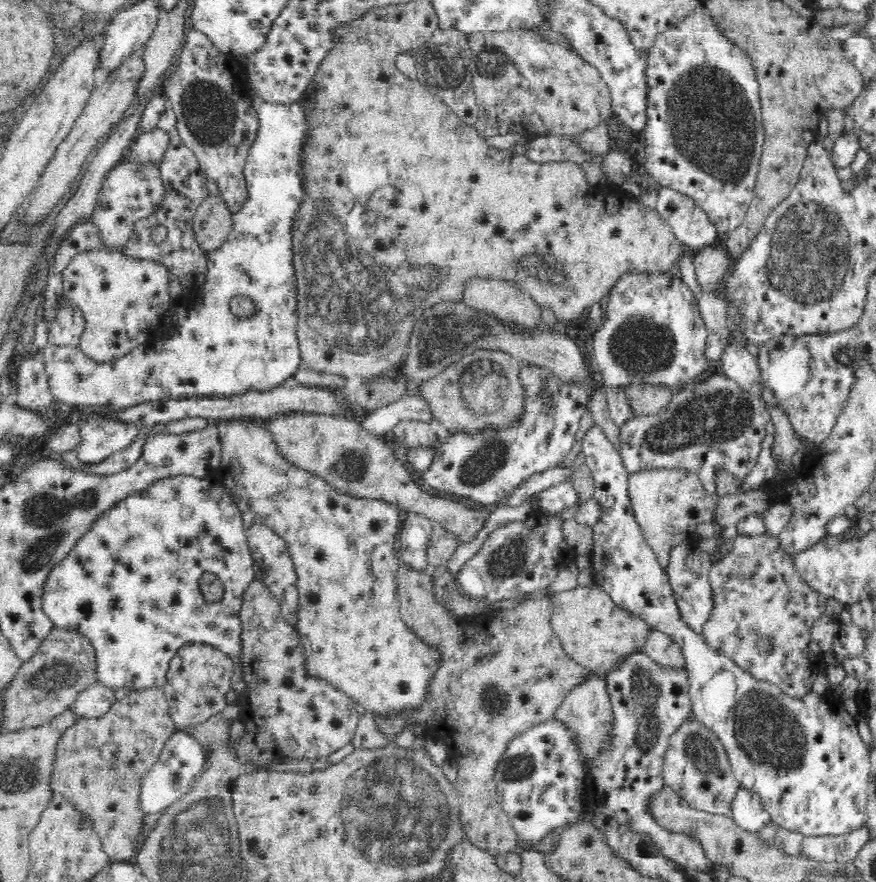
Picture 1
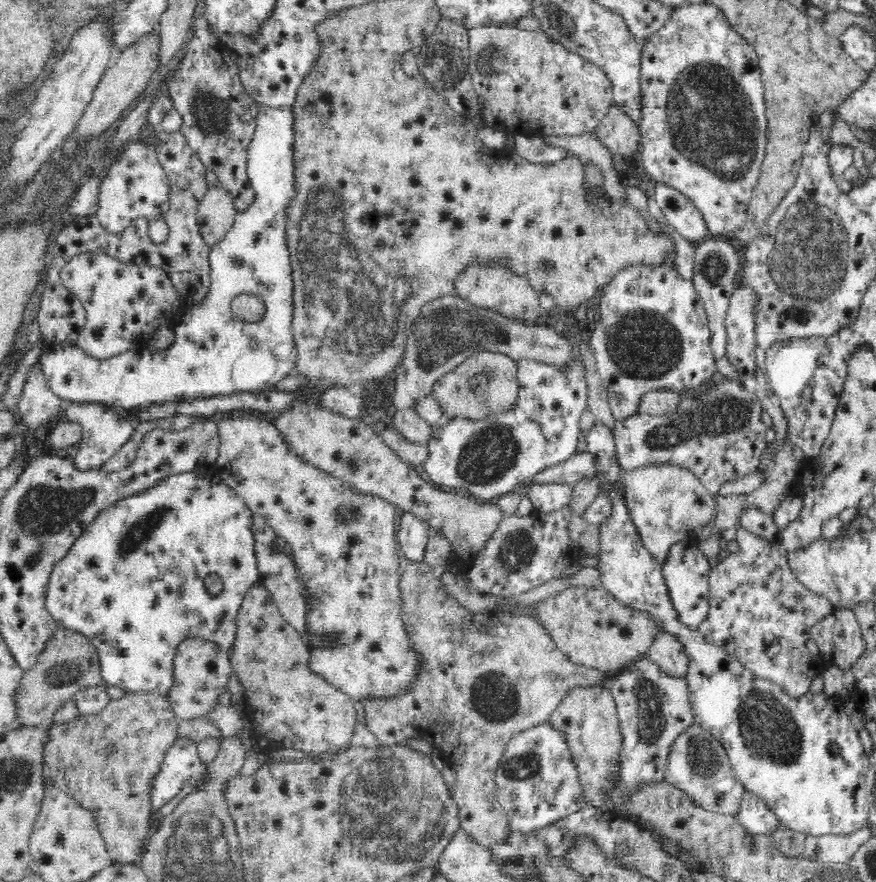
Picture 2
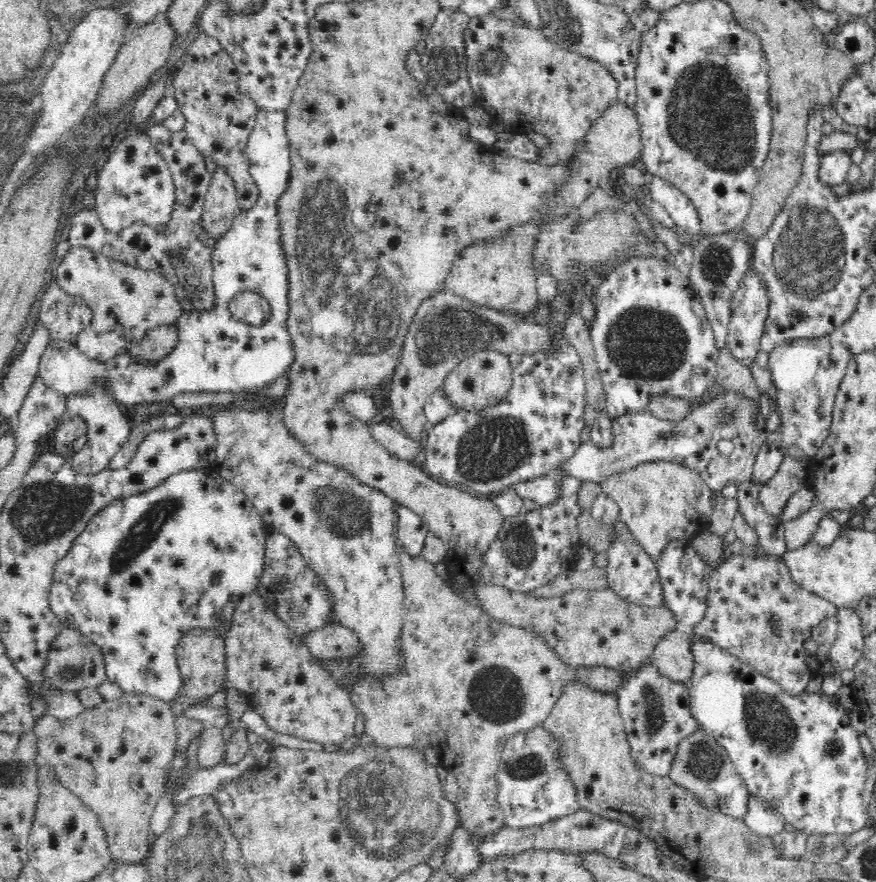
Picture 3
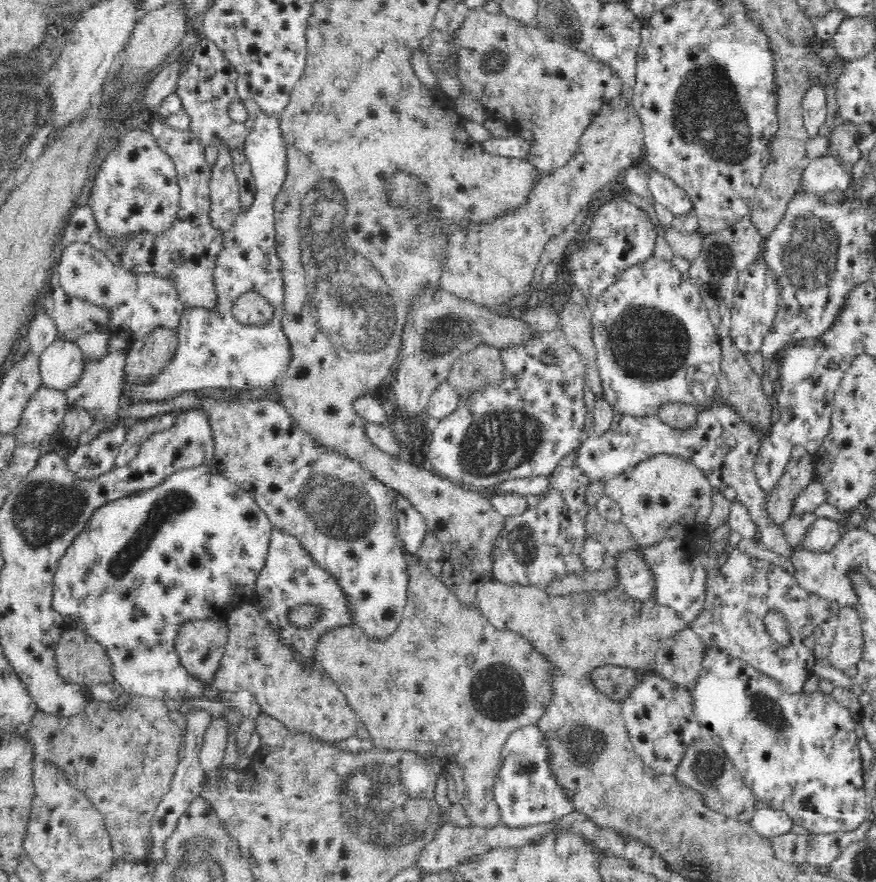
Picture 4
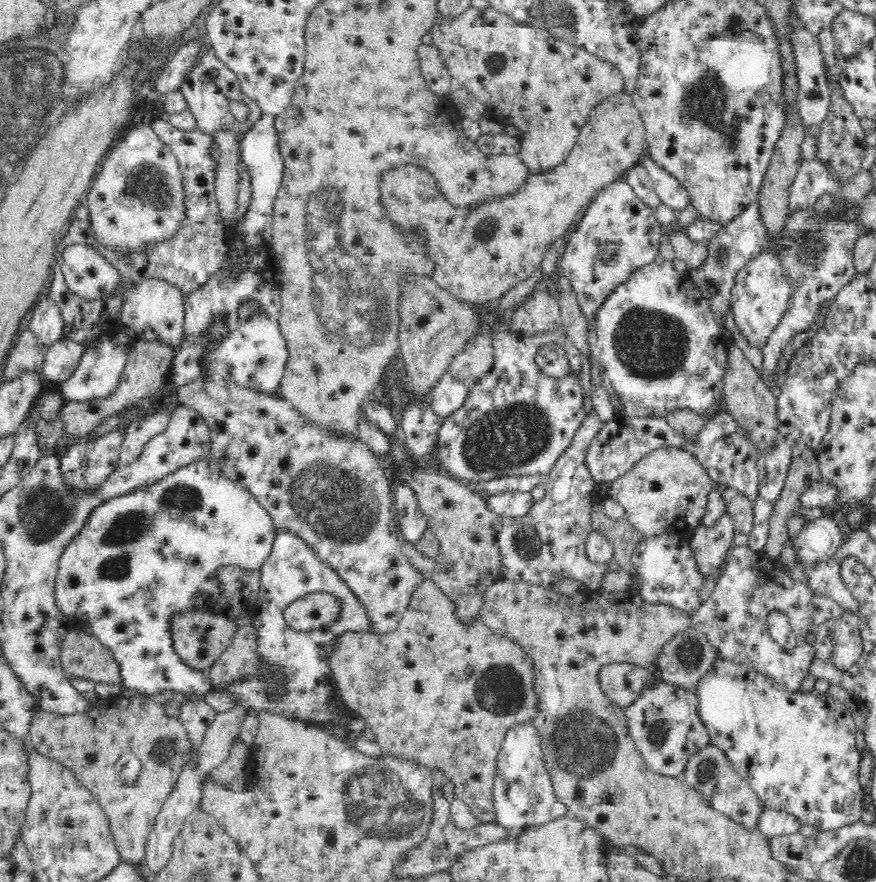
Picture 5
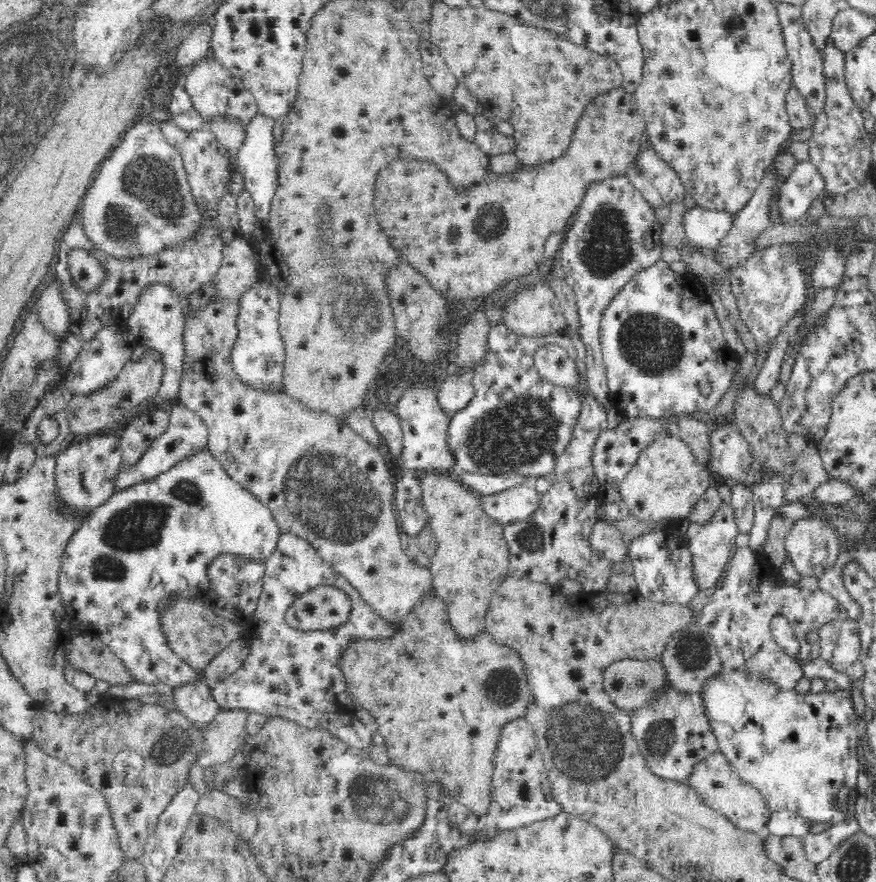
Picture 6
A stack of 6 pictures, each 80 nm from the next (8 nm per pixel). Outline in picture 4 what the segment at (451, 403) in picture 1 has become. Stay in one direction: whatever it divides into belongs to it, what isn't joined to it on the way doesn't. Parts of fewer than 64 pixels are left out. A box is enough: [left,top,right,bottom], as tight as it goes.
[446,343,501,397]

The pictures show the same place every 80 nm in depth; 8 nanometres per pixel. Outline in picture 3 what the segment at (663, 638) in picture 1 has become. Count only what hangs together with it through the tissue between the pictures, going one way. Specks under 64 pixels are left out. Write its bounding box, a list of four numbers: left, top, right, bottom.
[650,630,694,684]

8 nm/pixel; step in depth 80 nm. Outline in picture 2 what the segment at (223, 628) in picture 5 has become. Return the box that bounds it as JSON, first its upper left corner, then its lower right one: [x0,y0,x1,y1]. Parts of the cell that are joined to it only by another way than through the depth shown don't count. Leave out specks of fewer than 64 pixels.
[168,636,232,719]

